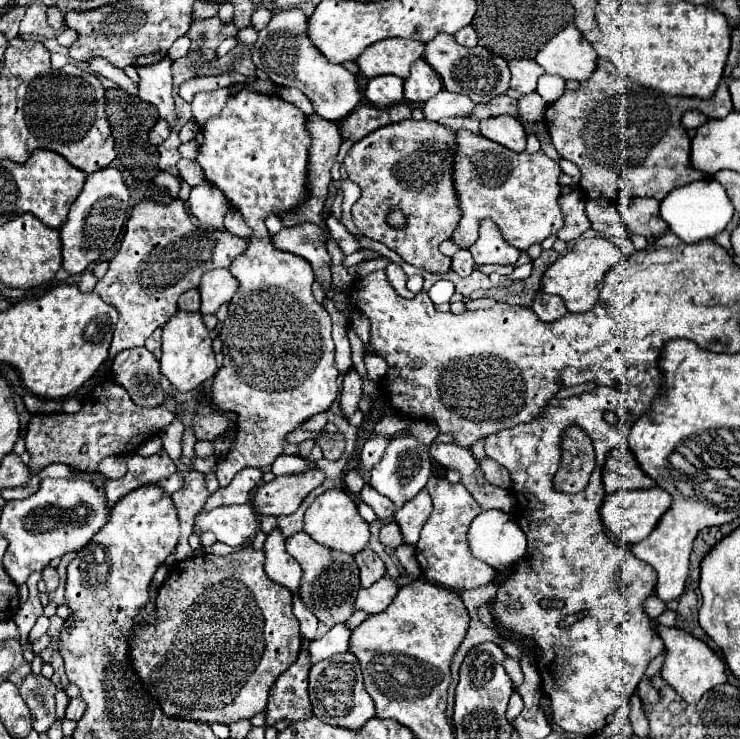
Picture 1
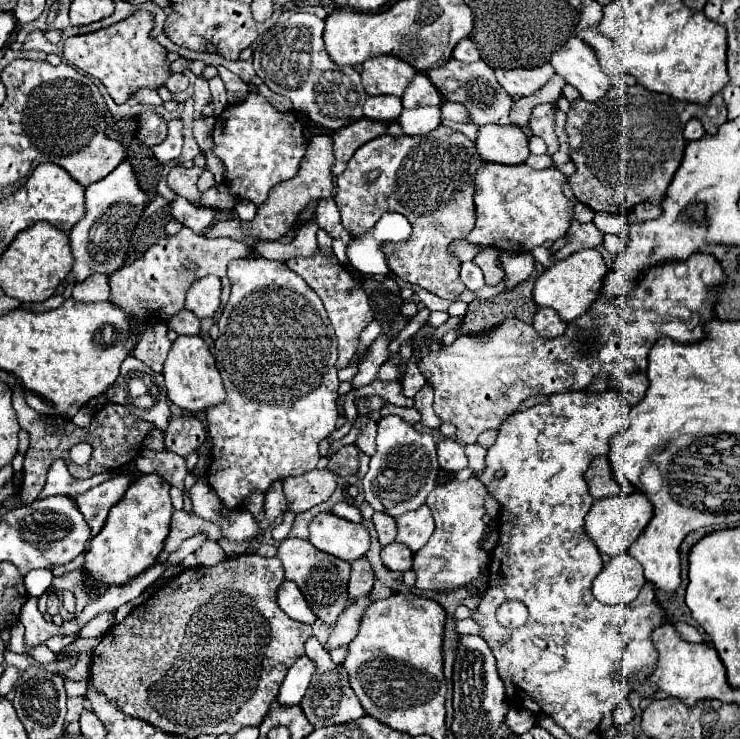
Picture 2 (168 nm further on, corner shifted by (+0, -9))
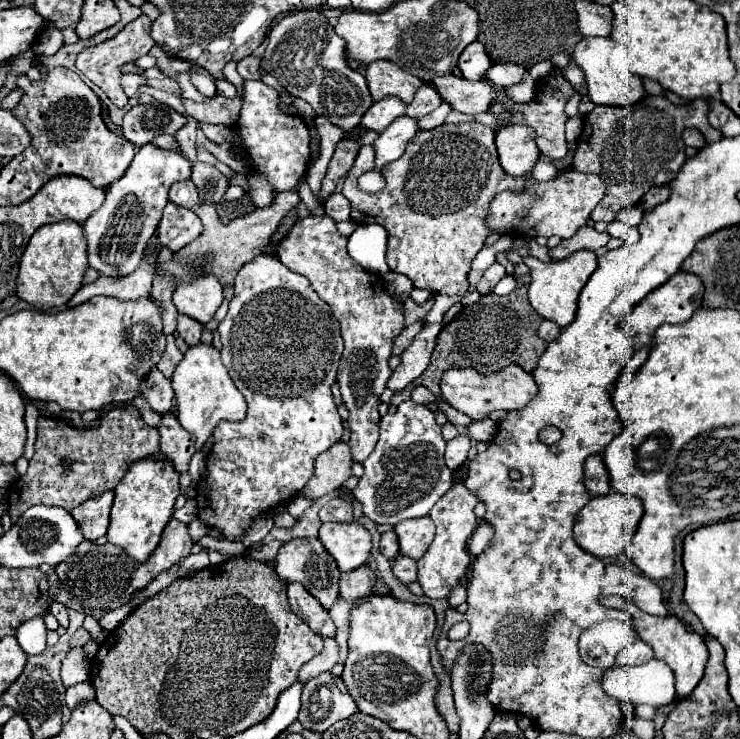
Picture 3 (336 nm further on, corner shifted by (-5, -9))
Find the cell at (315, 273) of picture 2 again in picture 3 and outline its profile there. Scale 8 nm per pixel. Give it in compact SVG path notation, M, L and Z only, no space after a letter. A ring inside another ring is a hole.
M309 215L299 219L291 233L281 241L279 261L291 271L309 279L313 291L331 307L341 325L345 349L339 361L337 383L342 401L349 409L349 447L353 459L363 463L377 443L381 419L377 407L381 403L379 397L385 389L385 383L393 373L387 363L391 357L393 341L405 329L403 305L389 295L381 275L365 271L355 259L349 257L347 237L339 235L335 221L327 215Z

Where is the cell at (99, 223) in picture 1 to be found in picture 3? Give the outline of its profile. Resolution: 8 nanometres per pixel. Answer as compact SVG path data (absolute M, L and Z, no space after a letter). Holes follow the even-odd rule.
M143 145L131 161L127 173L107 187L105 203L85 223L83 231L89 245L89 265L107 277L121 277L135 271L149 247L161 213L169 203L169 189L175 181L191 177L191 163L179 153Z

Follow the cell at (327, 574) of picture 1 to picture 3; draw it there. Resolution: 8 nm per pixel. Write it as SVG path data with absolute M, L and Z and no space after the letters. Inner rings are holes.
M303 537L303 539L291 539L287 543L281 545L277 559L275 559L275 571L277 575L285 581L285 583L293 583L299 581L305 585L305 589L315 595L315 599L319 599L319 603L329 609L337 599L337 591L339 591L339 567L335 563L335 559L327 553L327 549L319 543L317 537Z

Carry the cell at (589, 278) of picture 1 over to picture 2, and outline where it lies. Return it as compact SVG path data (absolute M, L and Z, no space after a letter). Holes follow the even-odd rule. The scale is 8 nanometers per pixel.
M584 249L578 253L572 253L570 257L556 261L550 265L536 281L534 285L534 301L538 307L552 307L558 311L558 315L570 323L578 317L582 317L602 295L604 277L608 273L608 265L604 257L596 249Z

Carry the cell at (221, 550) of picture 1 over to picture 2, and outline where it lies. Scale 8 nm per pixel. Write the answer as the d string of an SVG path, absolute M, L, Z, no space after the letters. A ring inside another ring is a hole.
M176 509L172 515L172 529L170 535L164 543L164 551L160 553L160 561L168 561L168 555L172 551L176 551L182 541L186 541L188 537L196 535L196 533L206 533L212 541L220 539L220 529L212 527L212 523L204 523L204 519L200 519L196 513L190 513L186 509Z

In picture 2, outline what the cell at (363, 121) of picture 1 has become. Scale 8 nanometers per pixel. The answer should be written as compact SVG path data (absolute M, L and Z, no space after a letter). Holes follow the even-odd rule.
M358 119L356 123L350 123L348 127L336 131L332 135L334 139L334 155L336 155L336 161L334 161L334 175L340 175L344 169L346 169L346 163L350 161L350 157L356 153L358 147L362 147L364 143L384 135L388 131L388 123L384 121L372 121L372 119Z

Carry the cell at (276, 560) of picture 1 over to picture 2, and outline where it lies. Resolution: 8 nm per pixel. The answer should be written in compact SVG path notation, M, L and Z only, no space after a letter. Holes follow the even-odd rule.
M288 579L278 589L278 605L280 605L280 609L284 609L288 613L288 617L292 617L292 619L296 619L300 623L312 625L316 621L310 607L306 605L304 595L296 587L296 583L292 583Z

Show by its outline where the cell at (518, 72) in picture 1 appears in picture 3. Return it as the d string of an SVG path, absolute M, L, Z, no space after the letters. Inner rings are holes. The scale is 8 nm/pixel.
M505 63L505 65L495 65L487 71L487 77L491 77L497 85L503 87L511 87L515 83L519 83L525 75L525 67L515 65L515 63Z

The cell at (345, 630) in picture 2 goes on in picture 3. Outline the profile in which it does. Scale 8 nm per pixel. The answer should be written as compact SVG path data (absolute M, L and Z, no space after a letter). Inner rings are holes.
M325 639L323 651L317 657L313 657L309 663L305 663L305 667L301 667L297 681L305 685L309 679L317 677L319 673L331 671L331 667L337 663L337 653L339 653L339 647L337 647L335 639Z

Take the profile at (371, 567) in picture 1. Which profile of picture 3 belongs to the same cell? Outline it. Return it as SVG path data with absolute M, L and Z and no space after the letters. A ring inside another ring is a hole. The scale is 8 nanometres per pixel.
M361 565L355 571L341 573L341 577L339 577L339 597L353 603L361 597L371 595L373 585L375 585L375 573L367 565Z

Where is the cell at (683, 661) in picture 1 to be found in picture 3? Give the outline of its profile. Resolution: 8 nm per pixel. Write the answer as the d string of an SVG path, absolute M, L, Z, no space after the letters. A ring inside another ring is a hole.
M619 595L603 597L601 603L605 607L615 607L615 609L625 607L625 611L629 611L635 617L635 629L637 629L639 637L655 651L655 657L657 659L663 659L673 669L673 673L675 673L675 687L677 687L677 695L679 697L687 697L697 687L697 683L703 677L705 663L707 663L707 657L709 657L709 651L705 647L705 641L703 641L703 637L699 633L689 631L685 627L685 623L679 621L675 615L653 617L653 615L647 615L643 611L637 611L637 607L633 607L631 603L625 603L625 599L621 599Z

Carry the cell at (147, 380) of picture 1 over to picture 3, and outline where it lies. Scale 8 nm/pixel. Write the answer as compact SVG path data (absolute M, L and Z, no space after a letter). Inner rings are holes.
M151 371L151 375L141 381L141 395L149 401L151 409L155 413L167 413L173 407L173 387L171 381L165 379L165 375L161 375L161 371Z

